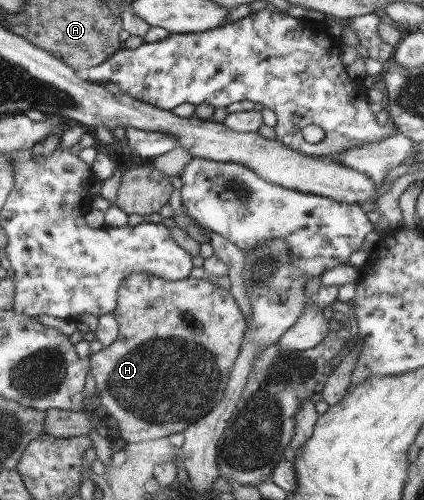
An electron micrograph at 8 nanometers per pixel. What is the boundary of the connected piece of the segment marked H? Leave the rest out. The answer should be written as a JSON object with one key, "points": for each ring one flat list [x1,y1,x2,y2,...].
{"points":[[146,272,132,273,124,277,120,281,120,285,118,285,116,306,112,314,118,323,116,340,110,346,102,347,101,350,92,353,87,358,87,362,90,375,92,375,96,383,95,388,96,393,100,397,100,407,106,410,108,417,112,417,116,421,116,432,123,441,129,443,140,442,141,440,154,440,154,438,162,438,162,436,170,436,170,434,182,432,190,423,194,423,206,416,213,406,221,400,232,364,238,355,245,332,244,315,240,312,229,289,212,284,206,278,194,279,189,276,182,280,167,281]]}

